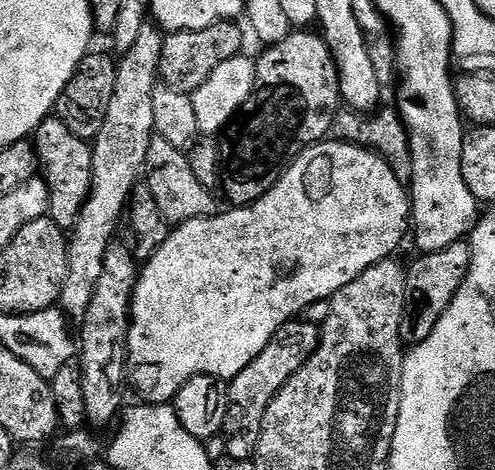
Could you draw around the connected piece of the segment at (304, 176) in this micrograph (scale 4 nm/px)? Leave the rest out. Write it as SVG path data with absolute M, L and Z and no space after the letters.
M326 139L316 145L302 151L291 162L283 176L271 187L271 191L263 194L258 201L254 201L248 207L230 208L230 213L218 212L216 217L204 217L203 219L191 219L187 223L176 226L170 232L169 237L157 250L151 254L140 266L137 275L137 286L133 292L133 313L129 316L129 338L127 339L127 381L138 393L142 402L151 405L164 405L172 402L178 391L193 377L215 377L218 381L226 383L233 380L267 343L288 321L300 318L304 309L312 305L328 302L340 289L347 287L367 267L375 267L375 263L390 260L393 253L401 245L401 240L407 237L411 229L411 197L406 186L391 171L391 167L378 153L372 153L369 149L360 149L358 145L349 145L346 141Z

